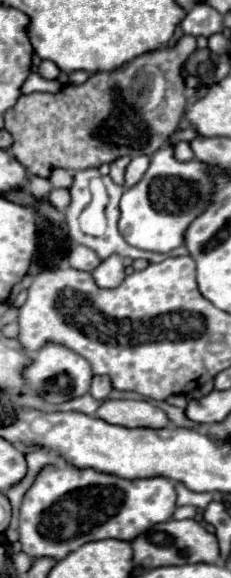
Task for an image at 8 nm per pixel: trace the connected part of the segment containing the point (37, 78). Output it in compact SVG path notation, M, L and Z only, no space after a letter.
M32 72L30 78L26 80L26 84L22 86L22 92L24 92L24 94L35 91L56 92L56 90L60 90L60 88L62 88L62 84L60 84L58 80L44 80L39 74Z

